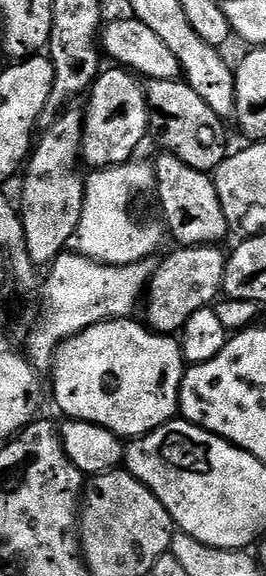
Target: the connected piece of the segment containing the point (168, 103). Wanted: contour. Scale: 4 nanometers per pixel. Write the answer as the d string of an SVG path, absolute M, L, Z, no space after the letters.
M150 81L145 84L144 90L146 105L151 110L148 131L151 136L155 135L158 138L161 150L180 157L184 165L192 165L192 169L197 171L215 171L228 154L222 118L212 113L212 109L204 105L204 100L191 87L179 85L177 82Z

